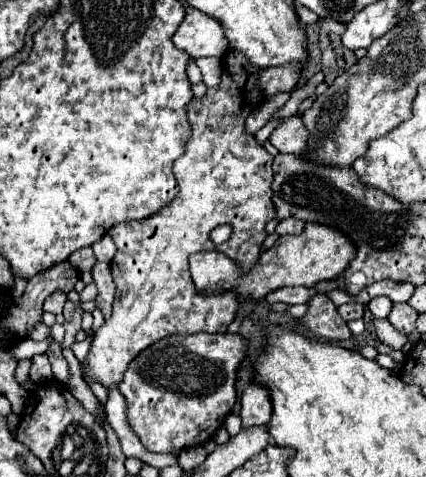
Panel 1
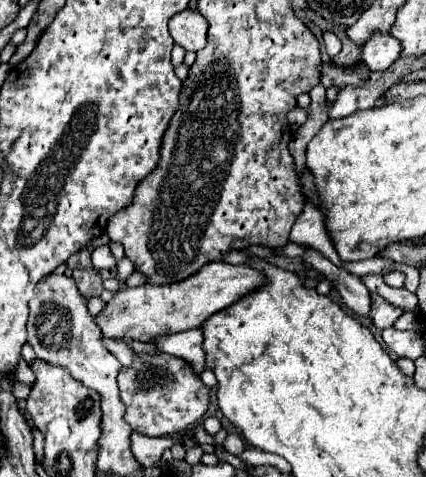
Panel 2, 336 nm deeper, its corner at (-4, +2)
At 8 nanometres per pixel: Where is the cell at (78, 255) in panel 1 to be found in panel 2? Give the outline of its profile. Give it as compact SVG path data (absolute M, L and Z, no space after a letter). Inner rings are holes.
M98 246L98 248L94 248L90 258L92 258L94 268L110 268L110 266L116 266L116 262L114 262L108 246Z

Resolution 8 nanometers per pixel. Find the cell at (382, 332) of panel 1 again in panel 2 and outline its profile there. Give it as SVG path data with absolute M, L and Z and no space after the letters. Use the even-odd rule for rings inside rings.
M372 294L372 310L370 310L370 320L378 330L390 328L400 316L404 314L404 310L400 310L398 306L390 306L386 300L382 300L382 296Z

